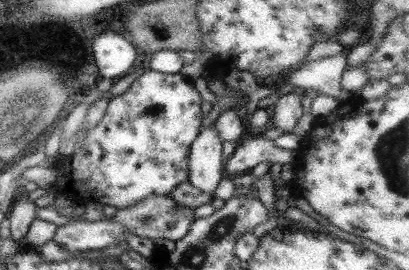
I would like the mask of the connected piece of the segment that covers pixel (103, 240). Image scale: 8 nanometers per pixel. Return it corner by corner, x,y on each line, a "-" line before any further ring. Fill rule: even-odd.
77,218
57,226
52,240
59,249
68,253
100,250
123,239
126,229
118,223
103,219
87,222

